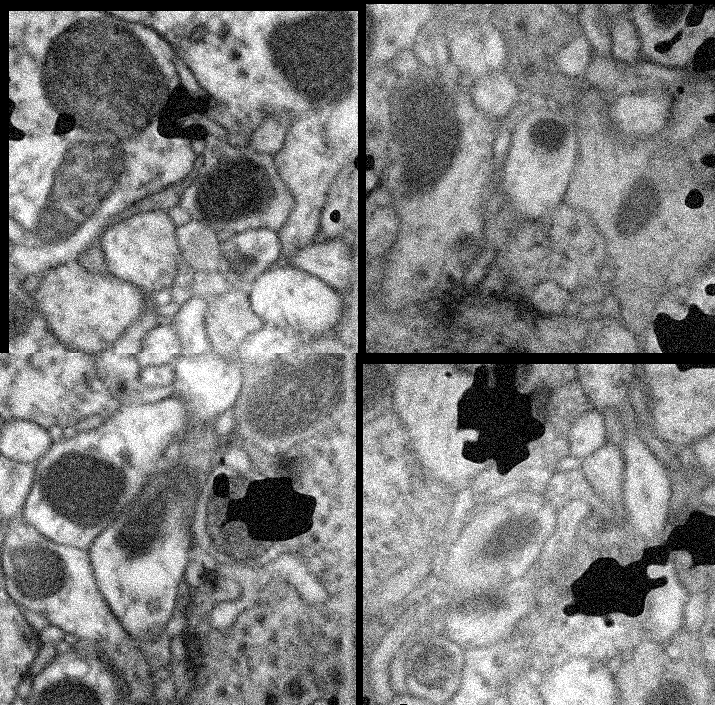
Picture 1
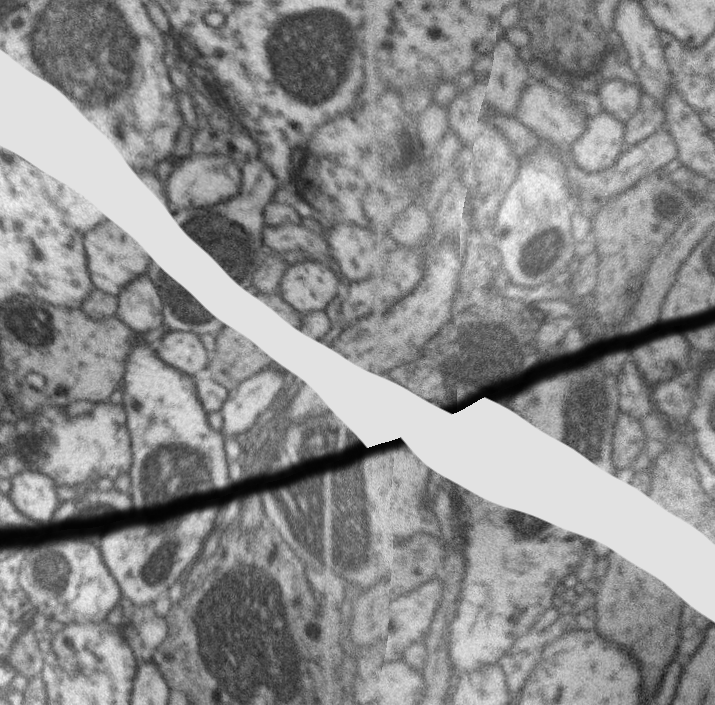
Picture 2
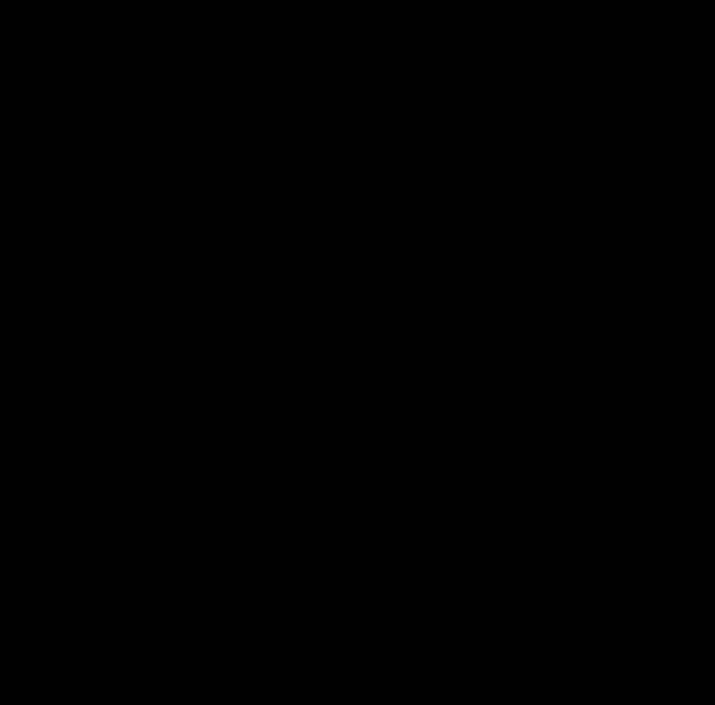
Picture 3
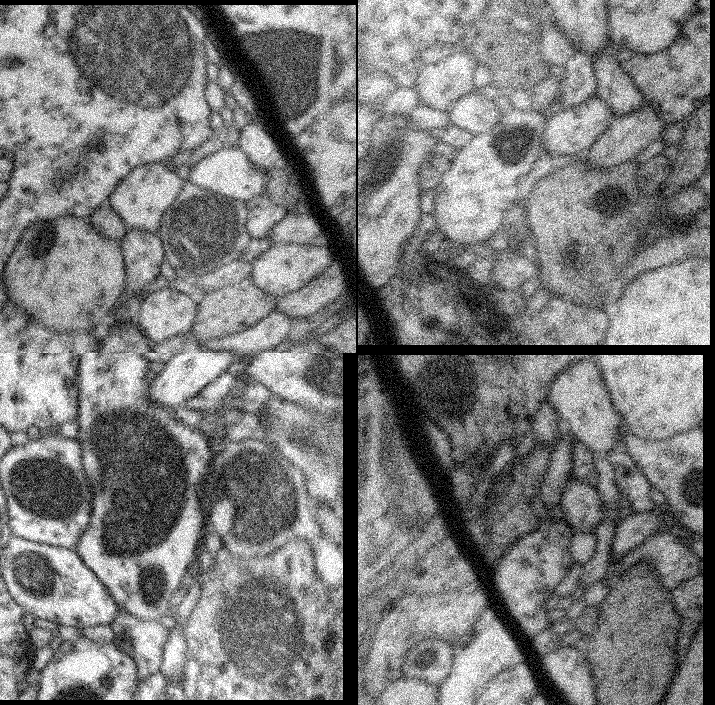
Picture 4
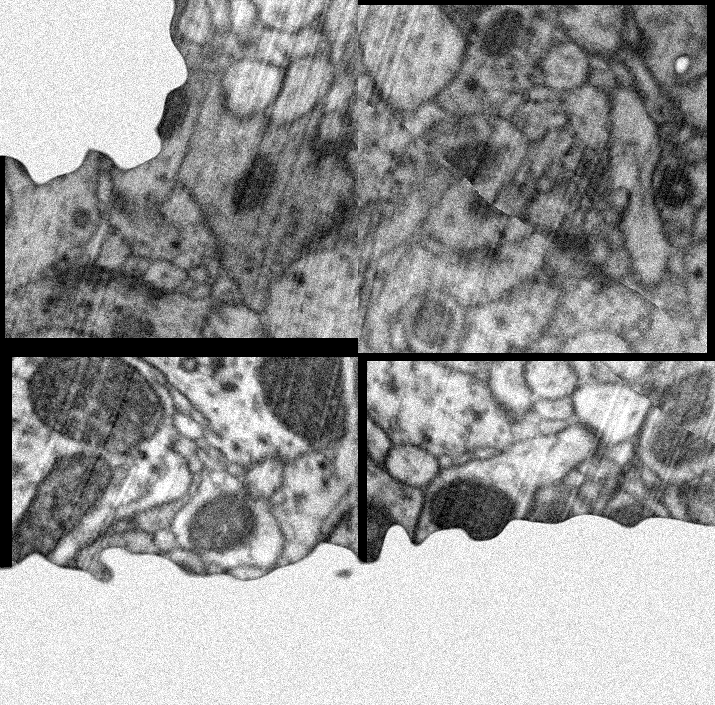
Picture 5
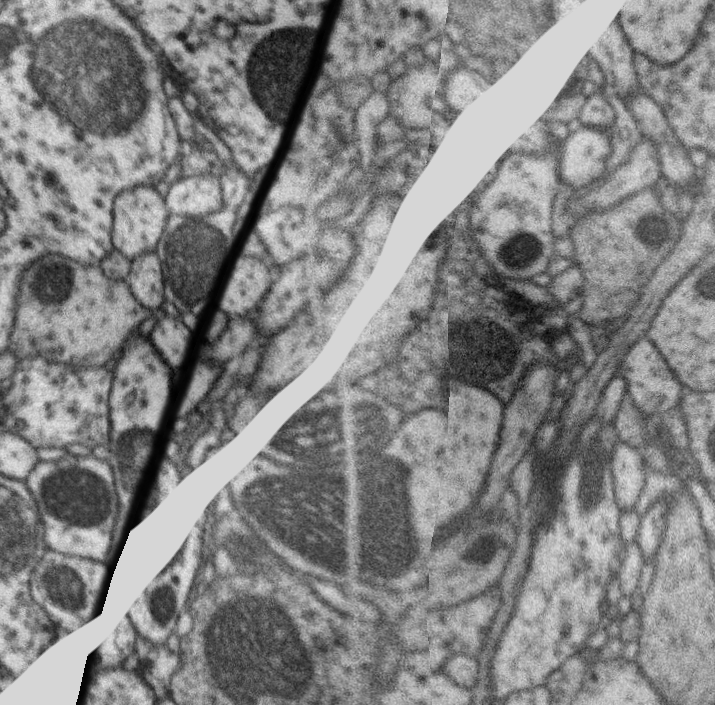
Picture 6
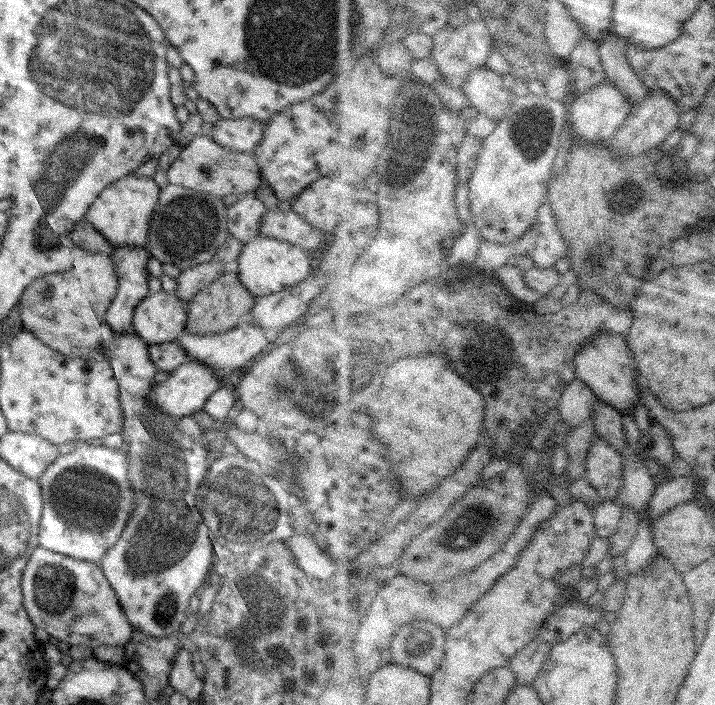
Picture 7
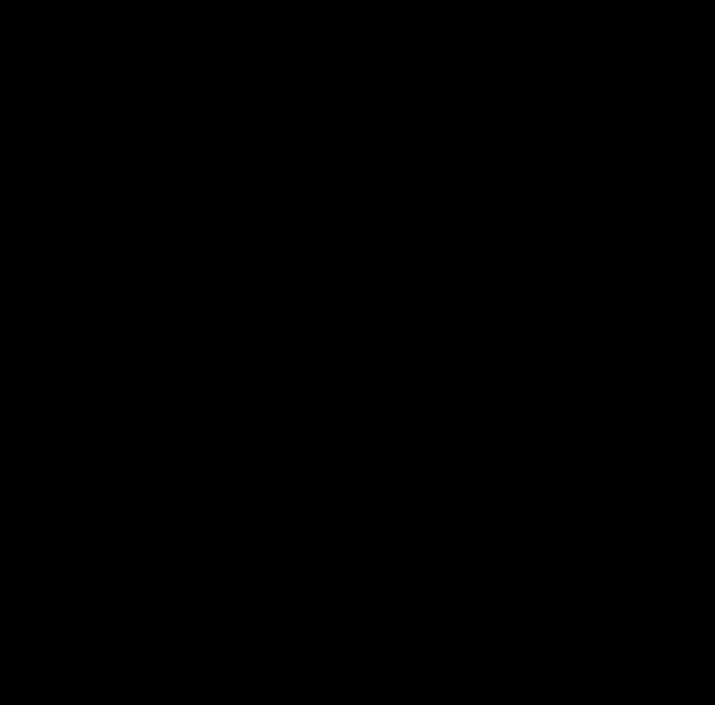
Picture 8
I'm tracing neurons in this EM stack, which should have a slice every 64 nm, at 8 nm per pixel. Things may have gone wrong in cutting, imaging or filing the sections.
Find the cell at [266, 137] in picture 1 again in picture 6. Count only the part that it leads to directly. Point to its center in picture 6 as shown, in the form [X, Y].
[194, 259]

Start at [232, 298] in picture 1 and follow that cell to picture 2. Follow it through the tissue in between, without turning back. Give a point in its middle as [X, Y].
[245, 349]

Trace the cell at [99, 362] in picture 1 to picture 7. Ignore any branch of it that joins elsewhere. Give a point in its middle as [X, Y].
[133, 276]

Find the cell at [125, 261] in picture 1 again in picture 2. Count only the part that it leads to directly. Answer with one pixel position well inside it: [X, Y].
[118, 253]

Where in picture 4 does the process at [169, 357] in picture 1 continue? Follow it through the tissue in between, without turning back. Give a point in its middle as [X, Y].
[167, 315]

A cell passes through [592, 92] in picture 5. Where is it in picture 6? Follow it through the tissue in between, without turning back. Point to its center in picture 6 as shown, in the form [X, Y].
[631, 472]

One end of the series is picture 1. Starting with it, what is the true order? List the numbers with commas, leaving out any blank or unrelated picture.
1, 5, 7, 4, 6, 2

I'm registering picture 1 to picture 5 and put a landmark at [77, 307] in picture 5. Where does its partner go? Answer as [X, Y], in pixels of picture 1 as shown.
[459, 334]

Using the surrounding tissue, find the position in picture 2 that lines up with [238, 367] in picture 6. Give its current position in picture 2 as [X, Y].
[289, 386]

